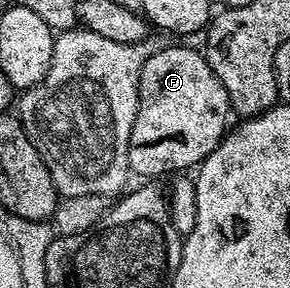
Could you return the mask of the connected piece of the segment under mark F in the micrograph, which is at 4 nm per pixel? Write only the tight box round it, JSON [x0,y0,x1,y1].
[129,46,231,178]

